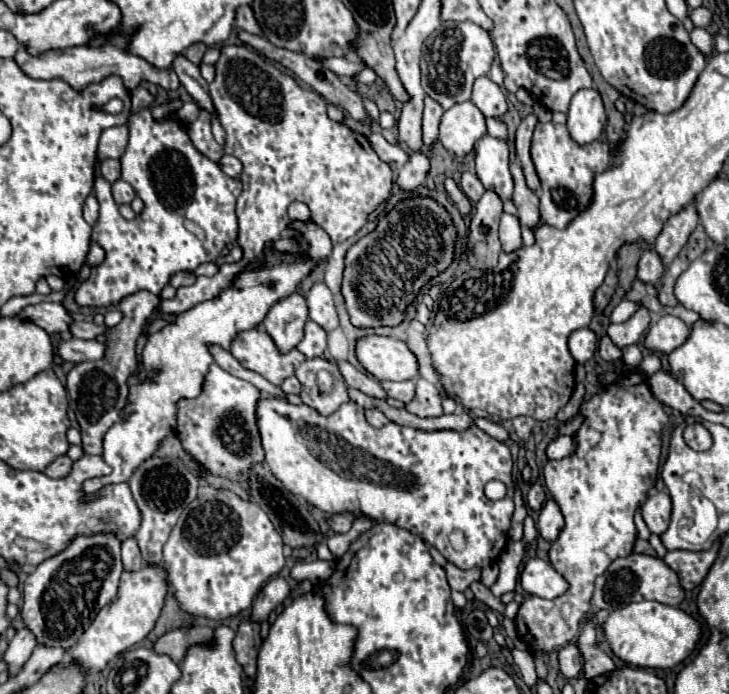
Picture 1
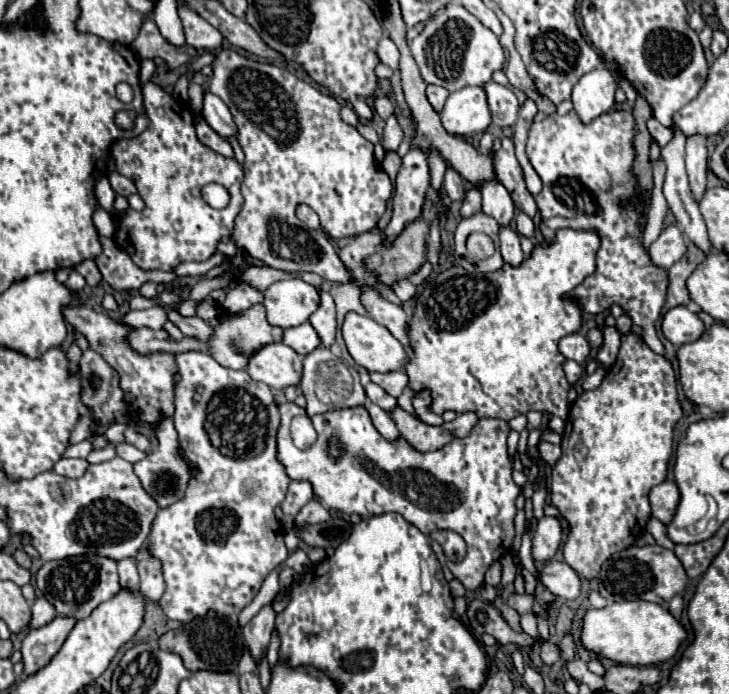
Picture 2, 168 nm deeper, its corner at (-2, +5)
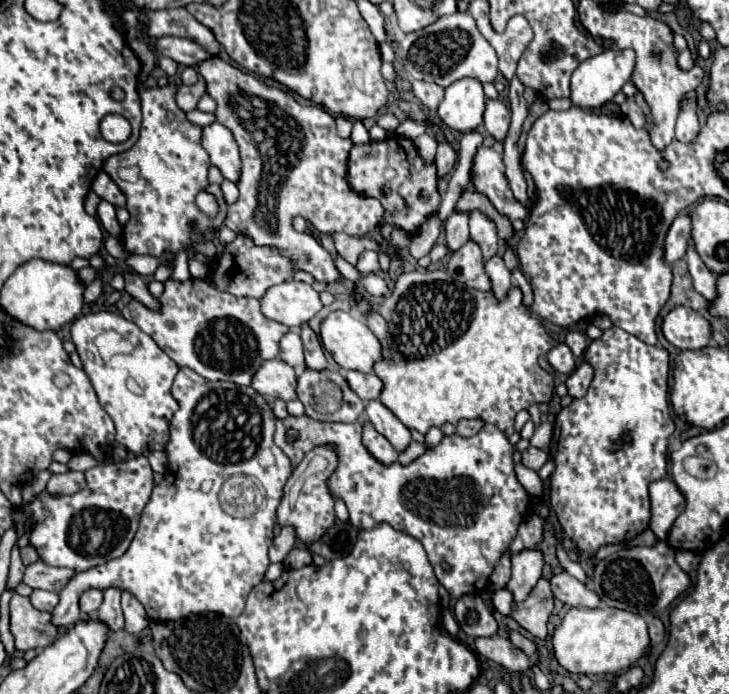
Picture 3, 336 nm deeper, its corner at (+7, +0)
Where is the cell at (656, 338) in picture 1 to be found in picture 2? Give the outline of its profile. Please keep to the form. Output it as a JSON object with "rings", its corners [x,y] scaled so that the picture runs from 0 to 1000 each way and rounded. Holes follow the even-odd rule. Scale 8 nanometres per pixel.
{"rings":[[[925,442],[908,460],[908,480],[919,494],[938,497],[966,480],[966,465],[941,442]]]}

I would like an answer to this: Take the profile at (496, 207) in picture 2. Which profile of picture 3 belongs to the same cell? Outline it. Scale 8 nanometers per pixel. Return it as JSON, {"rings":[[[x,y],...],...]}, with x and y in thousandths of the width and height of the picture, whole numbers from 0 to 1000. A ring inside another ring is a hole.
{"rings":[[[649,305],[643,311],[643,337],[646,337],[646,346],[657,352],[663,378],[668,378],[684,363],[684,343],[682,343],[679,323],[674,323],[660,305]]]}

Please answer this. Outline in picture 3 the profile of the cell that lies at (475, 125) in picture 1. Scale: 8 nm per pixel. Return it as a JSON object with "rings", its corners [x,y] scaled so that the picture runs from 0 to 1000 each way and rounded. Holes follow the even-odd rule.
{"rings":[[[632,112],[610,127],[610,141],[602,150],[602,167],[610,182],[646,190],[663,176],[665,135],[663,121],[652,112]]]}

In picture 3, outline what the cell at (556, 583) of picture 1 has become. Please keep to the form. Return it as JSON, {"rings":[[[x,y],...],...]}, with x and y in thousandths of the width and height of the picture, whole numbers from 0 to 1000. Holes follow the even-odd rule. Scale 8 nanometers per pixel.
{"rings":[[[770,824],[756,833],[756,850],[761,862],[767,862],[778,873],[797,873],[797,876],[819,876],[822,859],[791,833]]]}

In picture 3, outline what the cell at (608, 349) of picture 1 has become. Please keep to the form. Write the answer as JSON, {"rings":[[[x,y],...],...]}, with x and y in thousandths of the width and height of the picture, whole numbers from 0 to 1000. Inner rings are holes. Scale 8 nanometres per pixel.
{"rings":[[[781,478],[781,481],[775,484],[775,496],[783,501],[783,507],[786,507],[791,516],[797,516],[800,507],[802,507],[802,501],[805,501],[802,484],[800,484],[797,478]]]}

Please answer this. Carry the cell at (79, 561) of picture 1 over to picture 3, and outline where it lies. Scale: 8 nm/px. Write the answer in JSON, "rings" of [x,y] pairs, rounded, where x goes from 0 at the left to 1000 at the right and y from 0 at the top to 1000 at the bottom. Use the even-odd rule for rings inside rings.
{"rings":[[[125,847],[125,850],[114,853],[114,859],[111,859],[111,865],[108,865],[108,873],[111,873],[111,882],[114,882],[117,888],[130,888],[130,882],[136,879],[136,870],[139,870],[139,867],[141,867],[141,853]]]}

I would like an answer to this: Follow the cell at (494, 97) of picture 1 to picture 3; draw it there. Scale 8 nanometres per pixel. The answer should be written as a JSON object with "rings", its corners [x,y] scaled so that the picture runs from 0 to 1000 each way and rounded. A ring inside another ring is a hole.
{"rings":[[[668,144],[665,187],[684,205],[693,202],[701,176],[701,159],[687,144]]]}

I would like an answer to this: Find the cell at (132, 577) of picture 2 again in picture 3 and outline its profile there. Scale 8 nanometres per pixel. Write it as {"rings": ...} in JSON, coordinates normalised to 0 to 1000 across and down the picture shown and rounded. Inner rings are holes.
{"rings":[[[147,847],[141,870],[133,879],[133,893],[141,896],[152,911],[169,908],[169,885],[166,885],[166,853],[160,847]]]}

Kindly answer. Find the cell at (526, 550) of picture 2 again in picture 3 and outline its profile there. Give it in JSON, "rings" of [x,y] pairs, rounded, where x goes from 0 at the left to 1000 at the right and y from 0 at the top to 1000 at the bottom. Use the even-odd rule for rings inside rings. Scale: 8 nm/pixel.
{"rings":[[[748,833],[737,839],[717,870],[704,870],[704,893],[737,919],[750,916],[750,890],[759,882],[759,853]]]}

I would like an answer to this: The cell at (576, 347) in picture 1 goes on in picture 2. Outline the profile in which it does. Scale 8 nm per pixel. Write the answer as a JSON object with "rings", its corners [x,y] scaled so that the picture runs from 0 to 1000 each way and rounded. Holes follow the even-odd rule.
{"rings":[[[785,480],[785,483],[776,483],[768,491],[768,509],[776,517],[785,517],[785,520],[801,526],[807,520],[807,514],[809,514],[809,497],[807,497],[807,491],[804,491],[801,483]]]}

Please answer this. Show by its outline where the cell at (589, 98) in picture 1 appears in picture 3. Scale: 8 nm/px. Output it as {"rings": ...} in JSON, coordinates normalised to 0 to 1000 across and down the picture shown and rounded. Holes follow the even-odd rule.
{"rings":[[[830,69],[824,78],[800,86],[783,110],[783,144],[797,156],[822,156],[835,147],[852,127],[866,115],[871,98],[871,75],[868,72],[841,72]]]}

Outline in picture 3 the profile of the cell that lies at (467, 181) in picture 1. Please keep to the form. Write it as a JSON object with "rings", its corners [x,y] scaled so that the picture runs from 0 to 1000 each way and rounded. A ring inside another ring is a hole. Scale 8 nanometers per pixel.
{"rings":[[[621,305],[621,311],[610,323],[610,340],[616,363],[627,363],[643,346],[643,311]]]}

